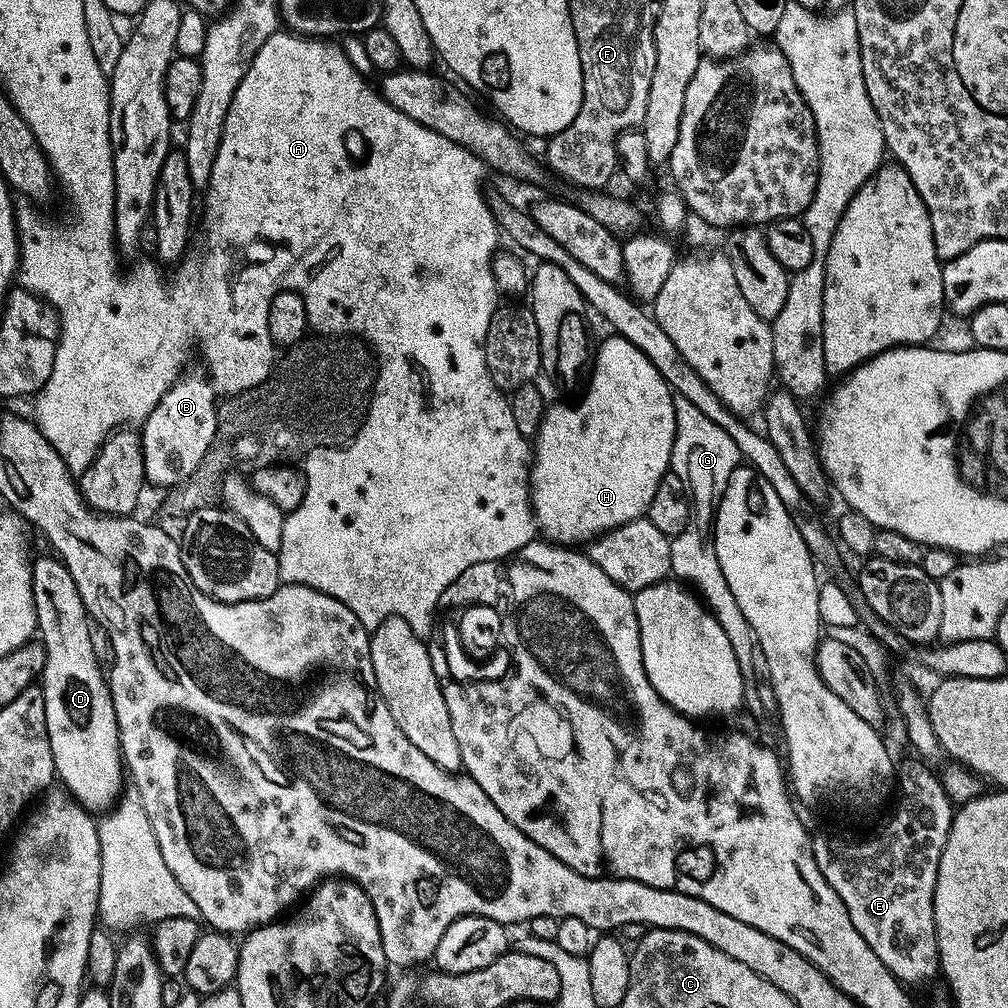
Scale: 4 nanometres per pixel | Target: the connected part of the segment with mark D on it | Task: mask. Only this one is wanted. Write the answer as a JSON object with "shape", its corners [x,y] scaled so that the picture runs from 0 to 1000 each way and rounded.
{"shape":[[[47,551],[32,556],[32,592],[36,602],[38,635],[43,639],[45,649],[44,665],[38,672],[38,679],[44,684],[50,744],[54,748],[59,777],[64,778],[61,779],[67,789],[88,806],[99,808],[116,797],[121,786],[119,777],[125,774],[125,759],[119,744],[119,725],[106,670],[94,651],[94,641],[90,636],[92,616],[81,597],[81,589],[77,589],[77,581],[73,581],[73,573],[69,573],[69,565],[63,557],[55,551]]]}

